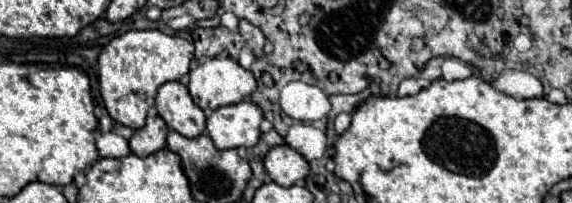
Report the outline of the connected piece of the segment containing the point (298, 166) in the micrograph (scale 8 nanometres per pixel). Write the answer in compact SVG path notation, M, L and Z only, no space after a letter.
M286 144L274 146L266 154L264 166L266 166L266 172L270 174L270 178L280 186L294 186L294 184L302 182L310 172L310 164L296 150L292 150Z

